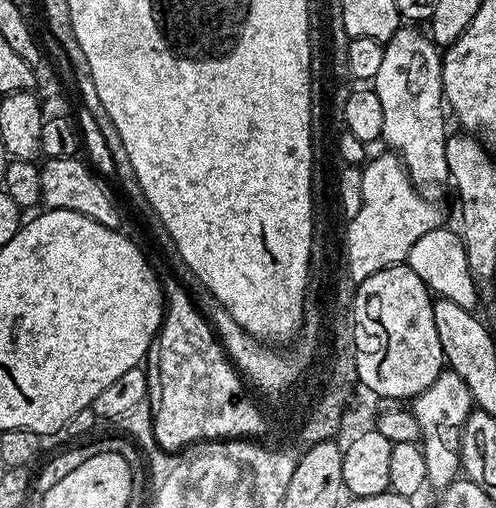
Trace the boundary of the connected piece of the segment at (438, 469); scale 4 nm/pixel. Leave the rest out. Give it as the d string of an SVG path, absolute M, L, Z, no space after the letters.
M451 370L441 372L440 377L425 392L411 401L410 411L416 416L422 437L422 449L426 460L428 484L443 490L461 475L458 436L460 427L474 411L474 401L466 382Z

